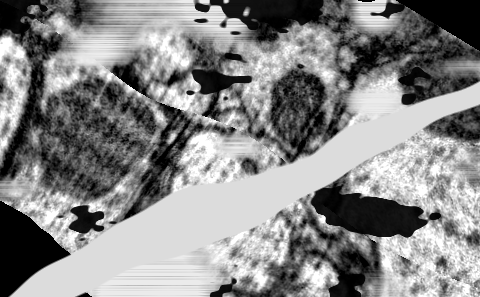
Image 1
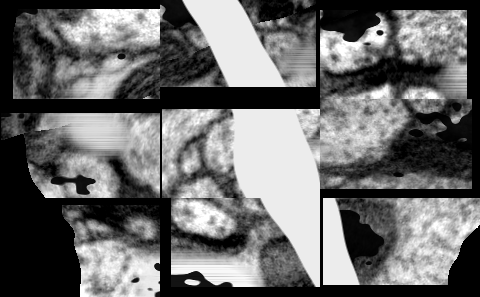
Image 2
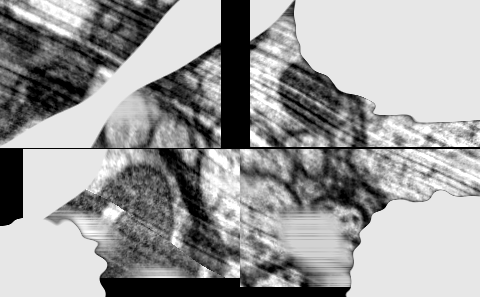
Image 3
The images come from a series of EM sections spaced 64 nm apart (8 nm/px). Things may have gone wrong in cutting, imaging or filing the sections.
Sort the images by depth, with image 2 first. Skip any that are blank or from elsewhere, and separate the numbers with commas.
2, 1, 3

